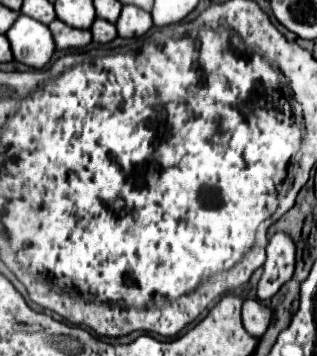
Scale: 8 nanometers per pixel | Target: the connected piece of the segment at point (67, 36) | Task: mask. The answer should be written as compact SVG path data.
M58 18L52 20L52 24L48 24L52 36L54 36L54 42L56 42L56 48L58 50L66 50L66 48L84 48L86 44L90 44L92 36L90 36L90 30L78 30L78 28L72 28L64 22L60 22Z

